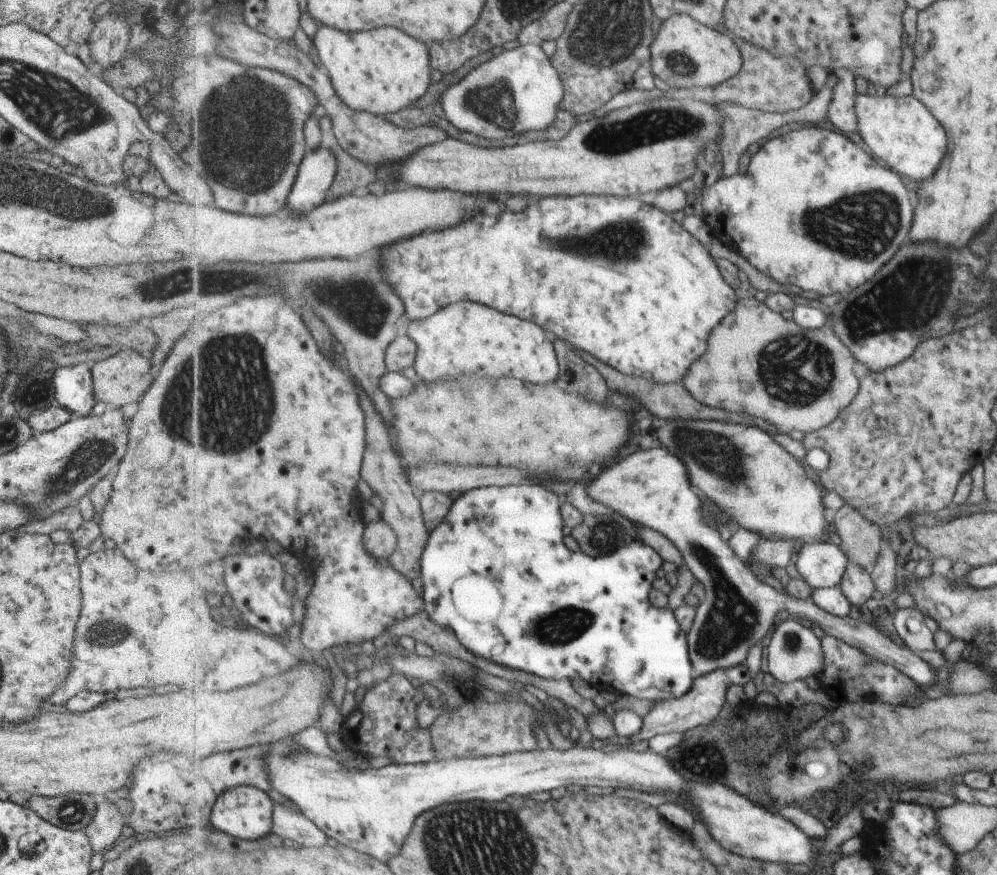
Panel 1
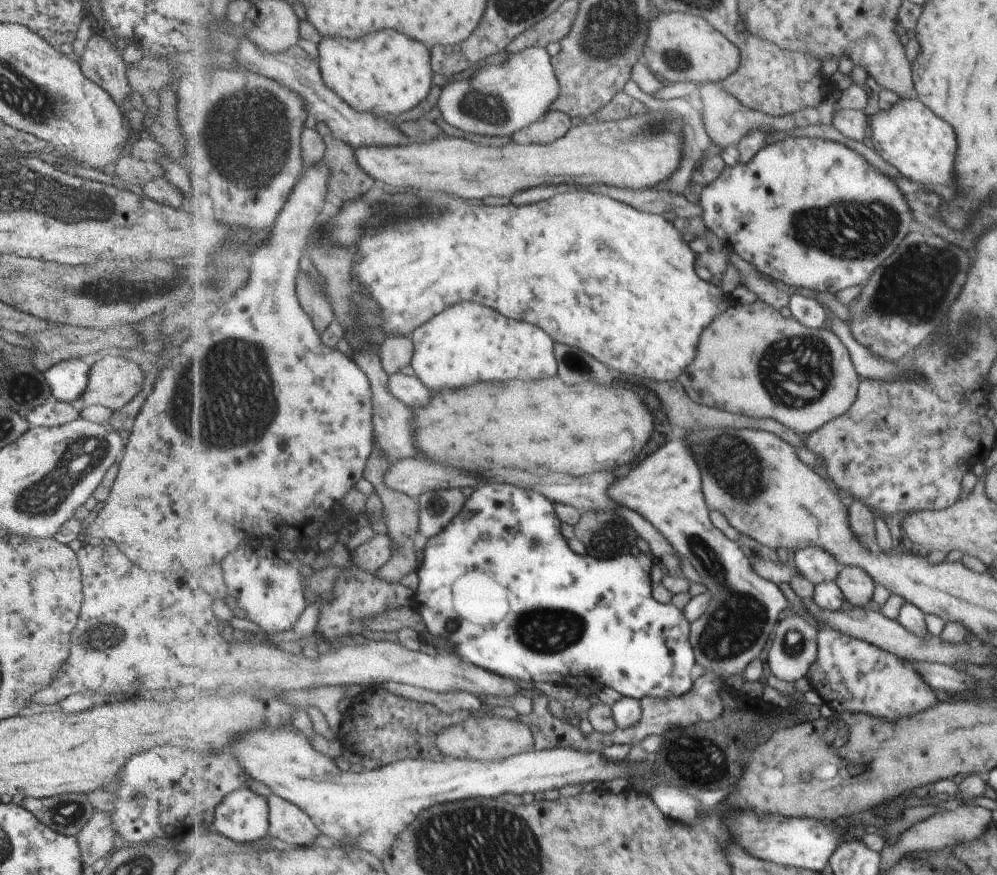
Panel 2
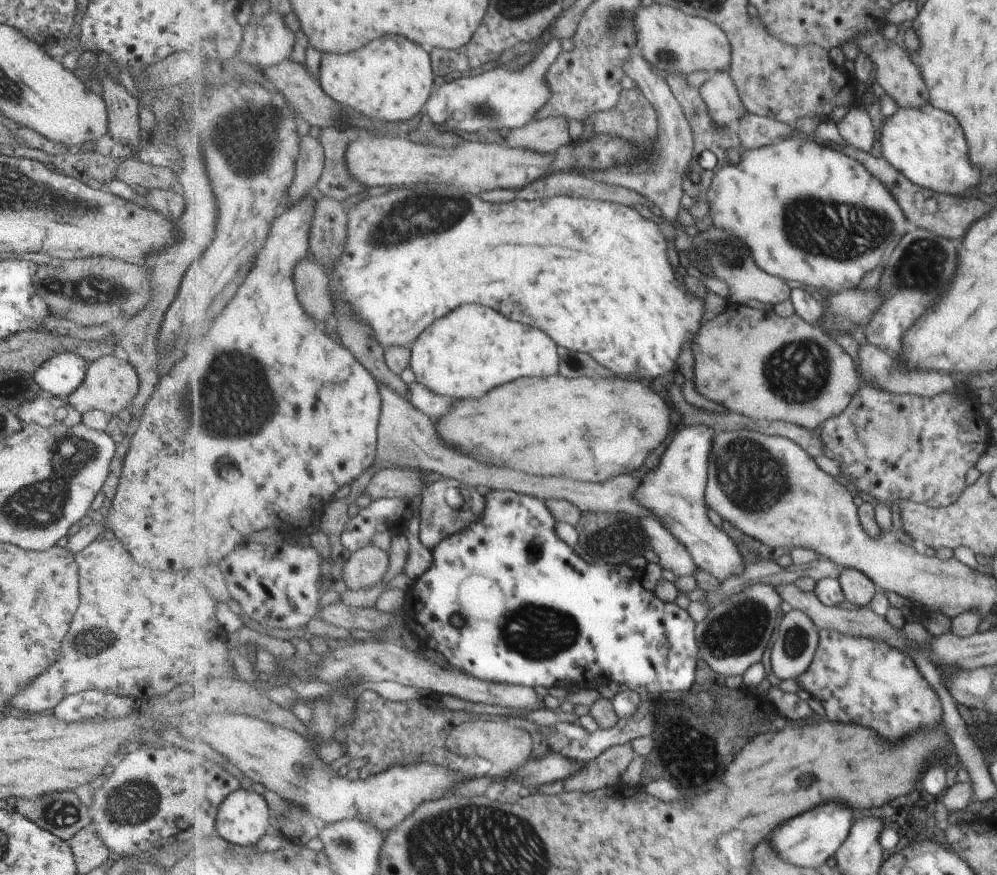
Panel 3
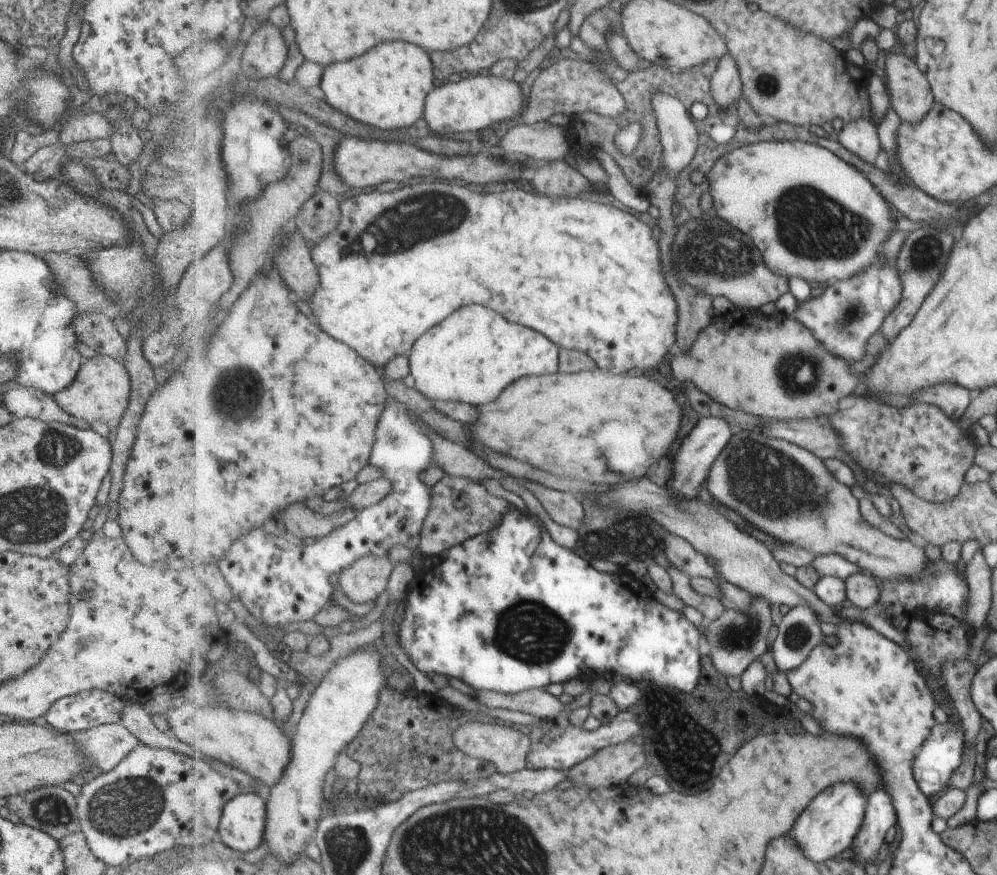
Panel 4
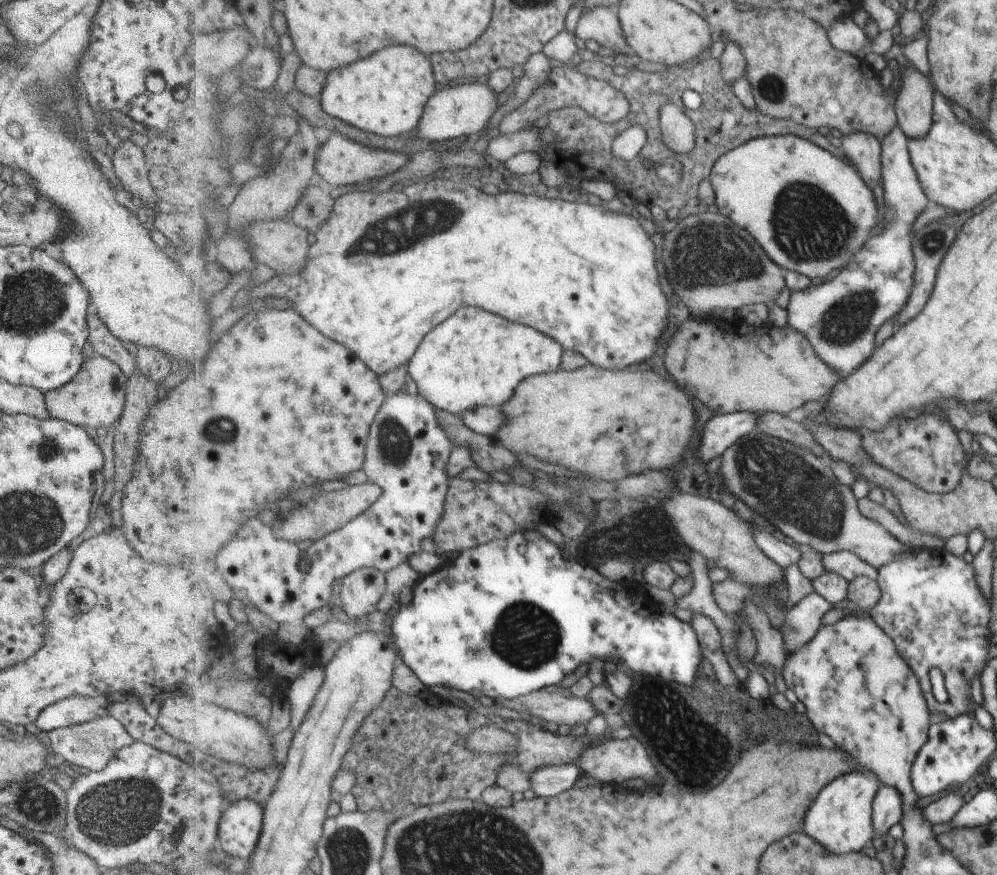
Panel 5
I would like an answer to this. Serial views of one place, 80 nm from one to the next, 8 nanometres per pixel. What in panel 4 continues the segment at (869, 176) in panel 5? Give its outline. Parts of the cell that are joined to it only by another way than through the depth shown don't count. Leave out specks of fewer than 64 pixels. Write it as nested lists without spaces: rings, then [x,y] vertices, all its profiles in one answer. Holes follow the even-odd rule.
[[[859,118],[838,126],[838,139],[860,160],[873,166],[879,150],[882,150],[878,142],[876,128],[877,125],[869,119]]]

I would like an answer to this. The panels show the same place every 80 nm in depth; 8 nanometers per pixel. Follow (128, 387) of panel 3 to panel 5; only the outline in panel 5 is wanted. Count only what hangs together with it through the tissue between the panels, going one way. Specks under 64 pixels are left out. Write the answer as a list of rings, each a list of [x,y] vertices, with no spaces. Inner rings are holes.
[[[93,355],[81,364],[72,380],[59,389],[43,393],[43,406],[49,419],[57,419],[93,433],[95,429],[109,430],[116,425],[124,404],[126,378],[107,358]]]

